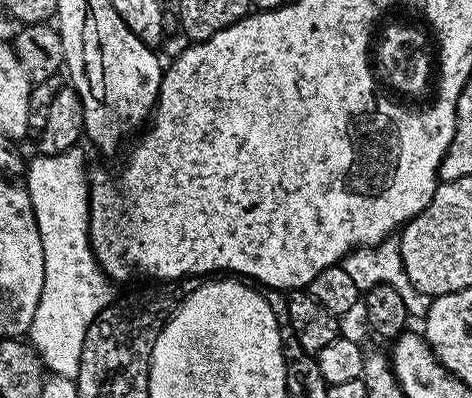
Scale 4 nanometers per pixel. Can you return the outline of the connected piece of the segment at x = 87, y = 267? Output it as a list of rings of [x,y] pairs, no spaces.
[[[78,145],[63,154],[36,154],[28,160],[25,174],[43,248],[43,289],[27,337],[52,374],[71,380],[76,380],[83,369],[87,329],[115,298],[114,284],[97,263],[90,245],[91,183],[87,181],[82,149]]]

